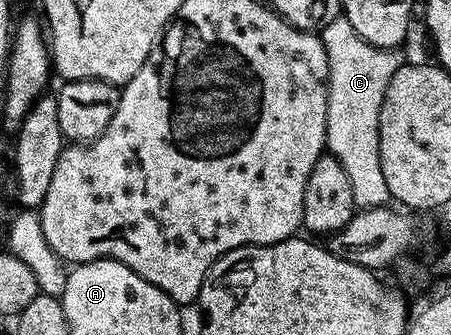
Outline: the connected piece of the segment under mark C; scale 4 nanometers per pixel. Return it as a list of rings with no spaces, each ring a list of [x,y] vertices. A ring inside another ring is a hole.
[[[345,17],[329,21],[329,25],[325,25],[322,29],[321,38],[329,61],[326,150],[337,161],[341,161],[341,169],[345,169],[345,174],[349,176],[349,185],[353,185],[353,201],[356,208],[386,207],[391,194],[389,185],[385,185],[385,173],[381,173],[379,114],[381,101],[385,97],[385,89],[389,89],[389,81],[393,81],[393,73],[397,73],[397,69],[401,66],[398,55],[400,52],[395,49],[375,47],[369,41],[365,41]]]

